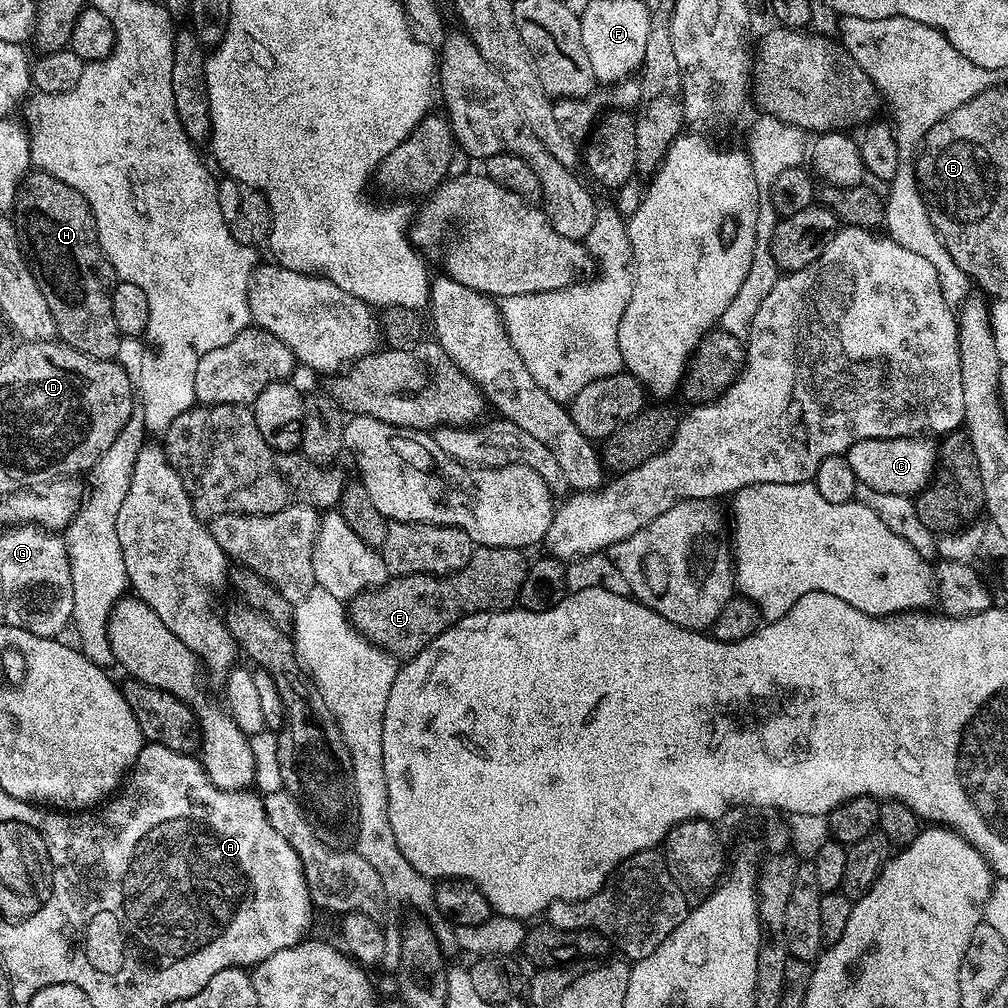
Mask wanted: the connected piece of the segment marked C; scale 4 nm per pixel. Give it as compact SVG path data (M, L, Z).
M927 435L866 438L862 442L854 442L854 446L848 448L846 457L851 469L854 470L858 484L865 483L874 490L912 498L928 485L932 473L936 471L938 444L935 439Z

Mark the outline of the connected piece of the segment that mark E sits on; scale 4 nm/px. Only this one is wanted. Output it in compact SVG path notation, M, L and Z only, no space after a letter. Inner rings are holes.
M477 547L472 554L472 560L458 572L450 576L398 576L389 579L388 583L379 588L369 588L357 596L350 604L350 619L352 624L372 644L377 644L391 656L407 662L417 656L438 634L447 628L454 628L464 616L473 616L475 612L498 612L513 607L519 601L522 582L528 573L529 561L524 560L525 553L518 548L482 548Z

